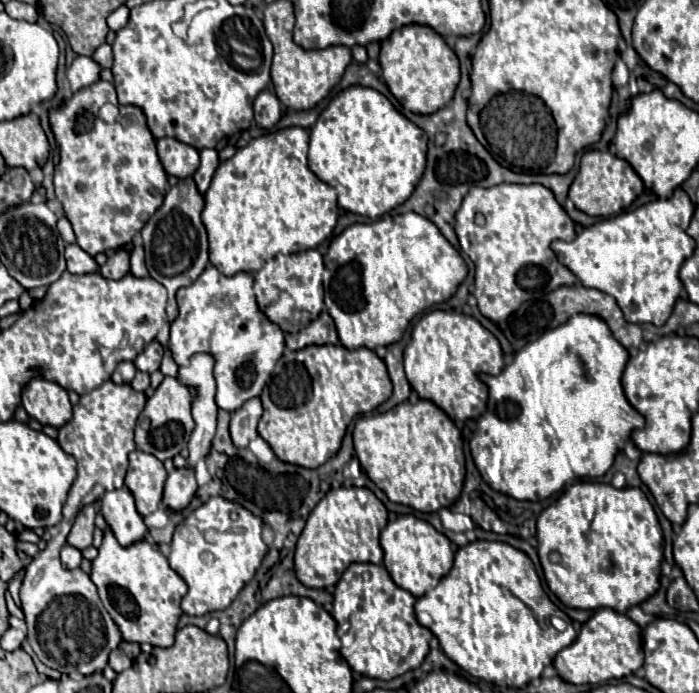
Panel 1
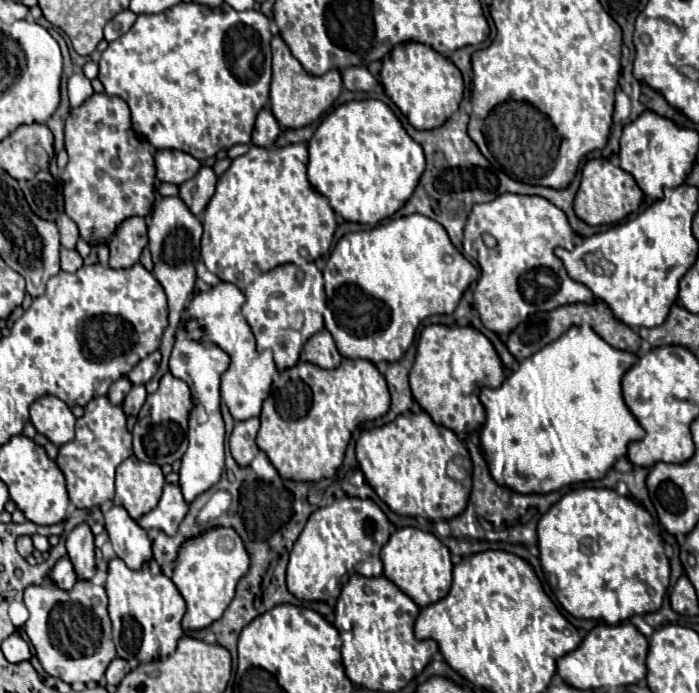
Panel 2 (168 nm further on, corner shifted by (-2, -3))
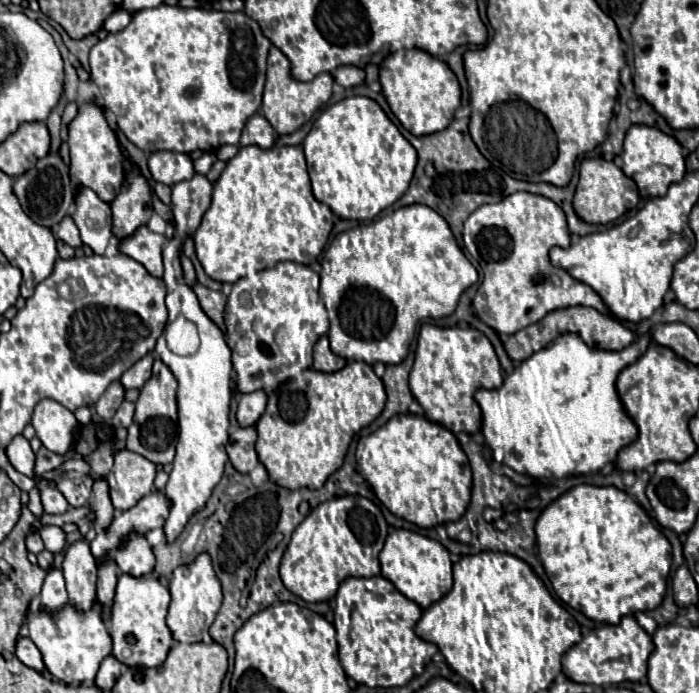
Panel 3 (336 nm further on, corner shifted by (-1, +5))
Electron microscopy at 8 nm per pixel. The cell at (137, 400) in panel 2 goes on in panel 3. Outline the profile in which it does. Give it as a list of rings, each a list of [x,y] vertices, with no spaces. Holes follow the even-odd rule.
[[[123,401],[121,407],[117,409],[115,417],[111,419],[111,423],[115,423],[115,427],[123,425],[123,427],[129,427],[133,423],[133,413],[135,413],[135,403],[133,401]]]

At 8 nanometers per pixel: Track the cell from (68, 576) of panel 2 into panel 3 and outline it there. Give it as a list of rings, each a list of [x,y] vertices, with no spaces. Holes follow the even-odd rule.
[[[51,569],[45,577],[43,589],[41,589],[41,607],[55,611],[61,605],[67,603],[67,589],[65,589],[65,579],[61,569]]]

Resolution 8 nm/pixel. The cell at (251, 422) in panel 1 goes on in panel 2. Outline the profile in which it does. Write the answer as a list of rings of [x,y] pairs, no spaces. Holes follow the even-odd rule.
[[[252,417],[248,421],[238,421],[234,425],[228,445],[230,445],[232,457],[236,459],[236,463],[240,467],[248,467],[252,463],[252,459],[258,455],[258,447],[256,447],[258,425],[260,425],[258,417]]]

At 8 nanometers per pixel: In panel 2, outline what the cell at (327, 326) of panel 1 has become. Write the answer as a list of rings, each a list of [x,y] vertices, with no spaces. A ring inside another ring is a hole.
[[[324,329],[308,339],[308,343],[304,345],[304,351],[302,351],[302,361],[314,363],[322,369],[336,369],[340,365],[342,357],[334,345],[332,335]]]

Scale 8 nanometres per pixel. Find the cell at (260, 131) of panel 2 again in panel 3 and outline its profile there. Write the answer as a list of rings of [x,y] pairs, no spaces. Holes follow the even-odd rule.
[[[255,113],[243,129],[241,145],[257,145],[261,149],[269,149],[273,147],[273,143],[275,143],[275,129],[261,113]]]

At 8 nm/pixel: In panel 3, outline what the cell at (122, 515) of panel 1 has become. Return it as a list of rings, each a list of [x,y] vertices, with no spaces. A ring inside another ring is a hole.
[[[131,531],[127,539],[123,539],[123,547],[119,547],[119,551],[113,551],[111,557],[115,559],[121,573],[135,577],[149,575],[155,567],[155,555],[151,551],[151,545],[143,535],[135,535],[135,531]]]

